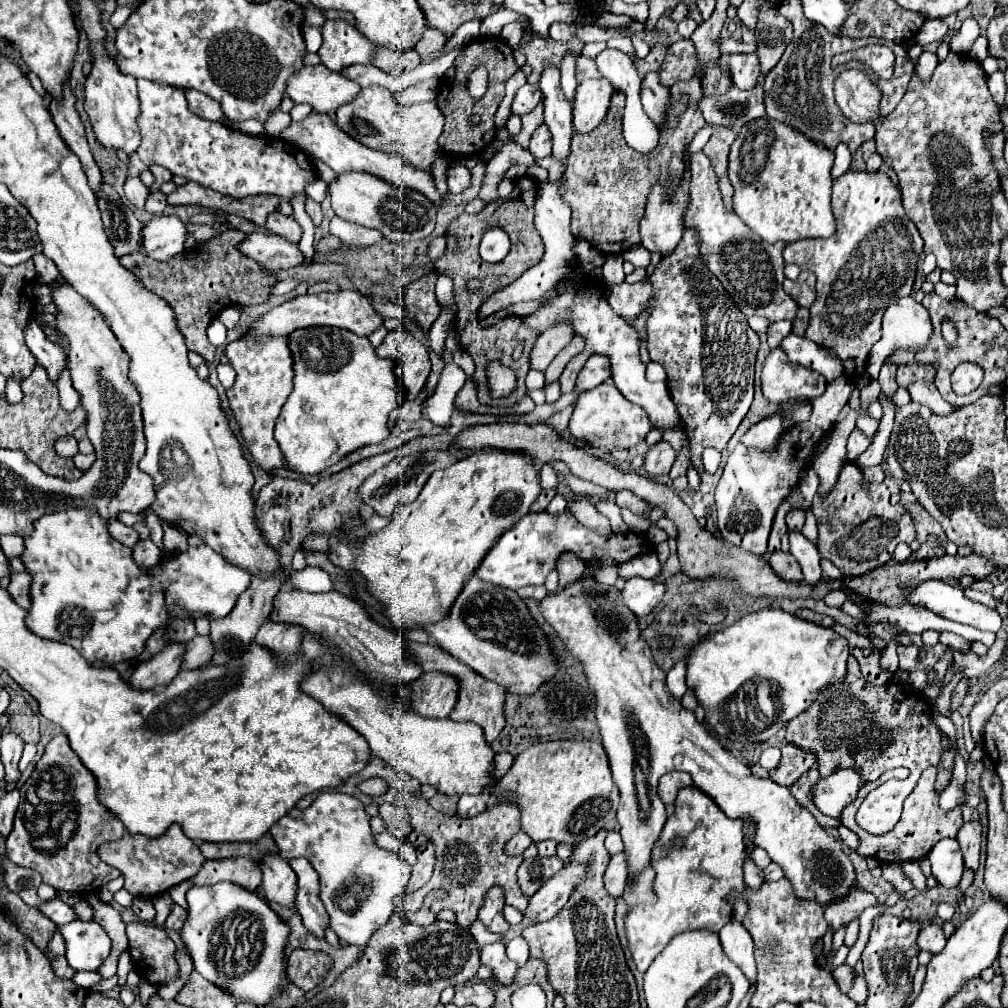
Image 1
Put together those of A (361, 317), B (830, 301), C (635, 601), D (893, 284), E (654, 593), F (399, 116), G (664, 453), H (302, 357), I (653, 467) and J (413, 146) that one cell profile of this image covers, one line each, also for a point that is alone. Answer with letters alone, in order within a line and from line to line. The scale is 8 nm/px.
A
B D
C E
F J
G I
H

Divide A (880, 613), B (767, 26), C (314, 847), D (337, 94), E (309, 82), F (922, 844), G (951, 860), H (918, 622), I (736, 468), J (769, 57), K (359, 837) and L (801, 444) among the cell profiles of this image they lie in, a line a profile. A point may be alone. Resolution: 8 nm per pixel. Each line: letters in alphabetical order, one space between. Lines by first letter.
A H
B J
C K
D E
F
G
I L

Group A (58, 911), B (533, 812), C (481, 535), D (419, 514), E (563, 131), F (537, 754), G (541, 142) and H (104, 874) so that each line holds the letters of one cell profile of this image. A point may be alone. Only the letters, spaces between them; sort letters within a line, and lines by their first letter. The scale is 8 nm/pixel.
A
B F
C D
E
G
H

